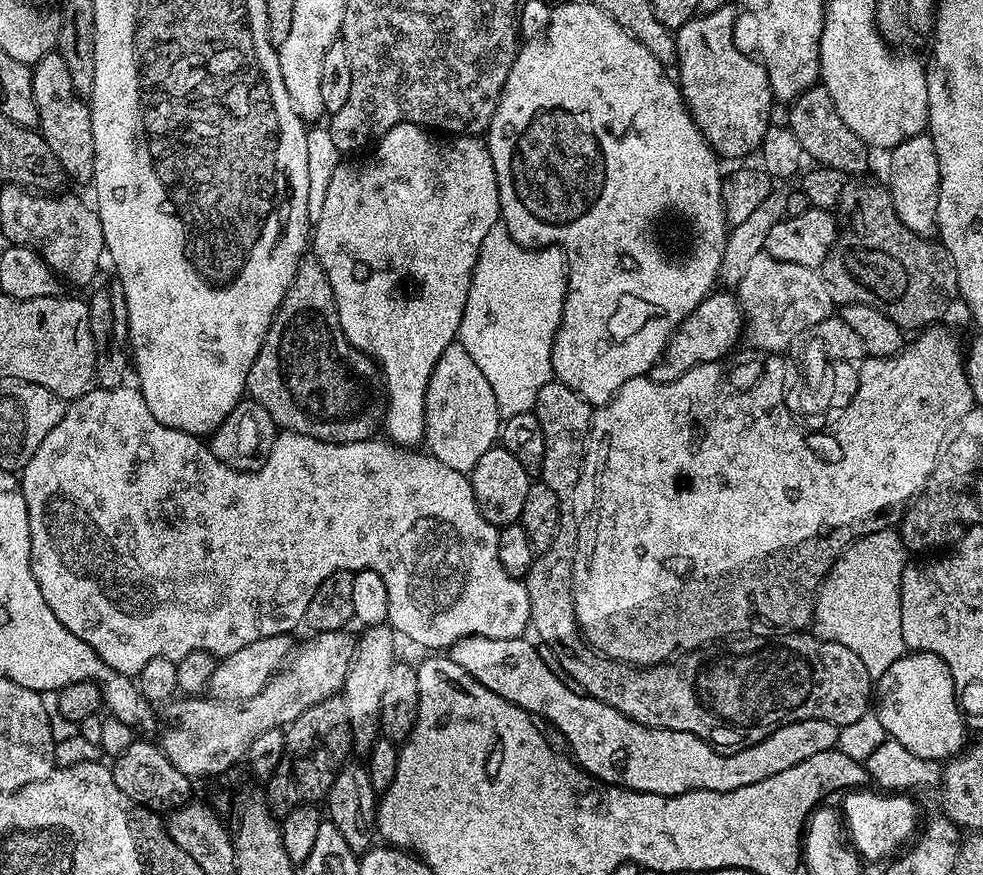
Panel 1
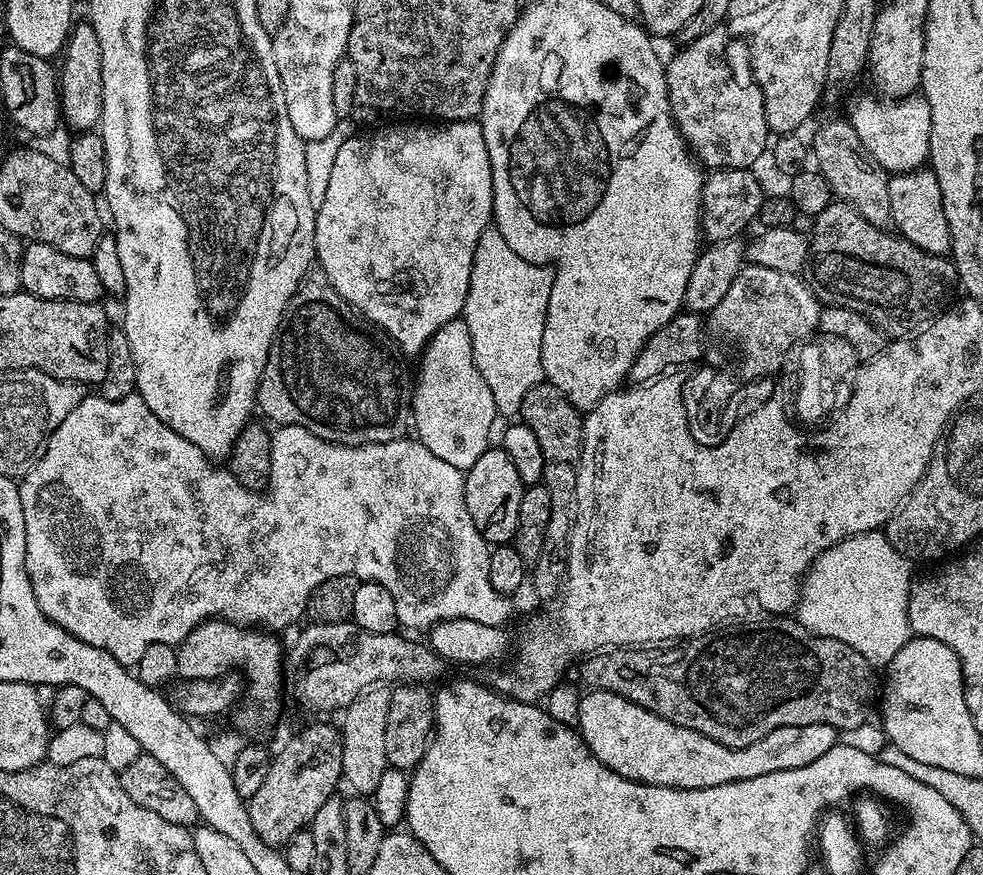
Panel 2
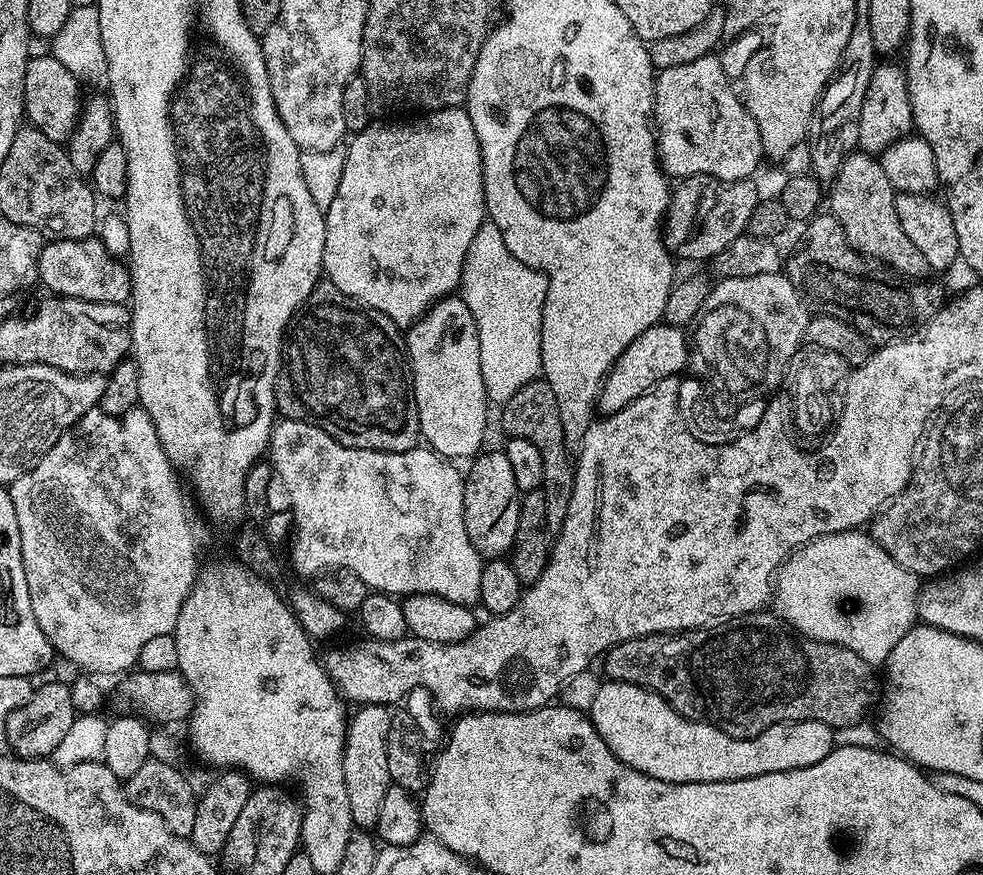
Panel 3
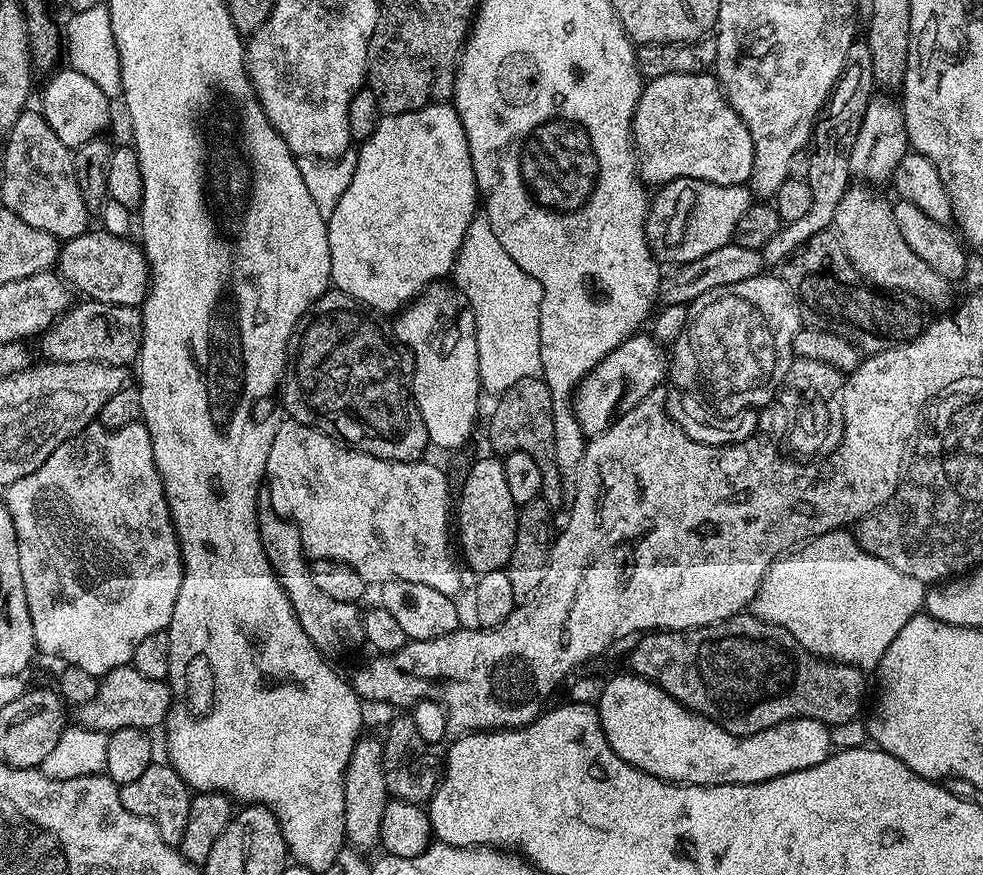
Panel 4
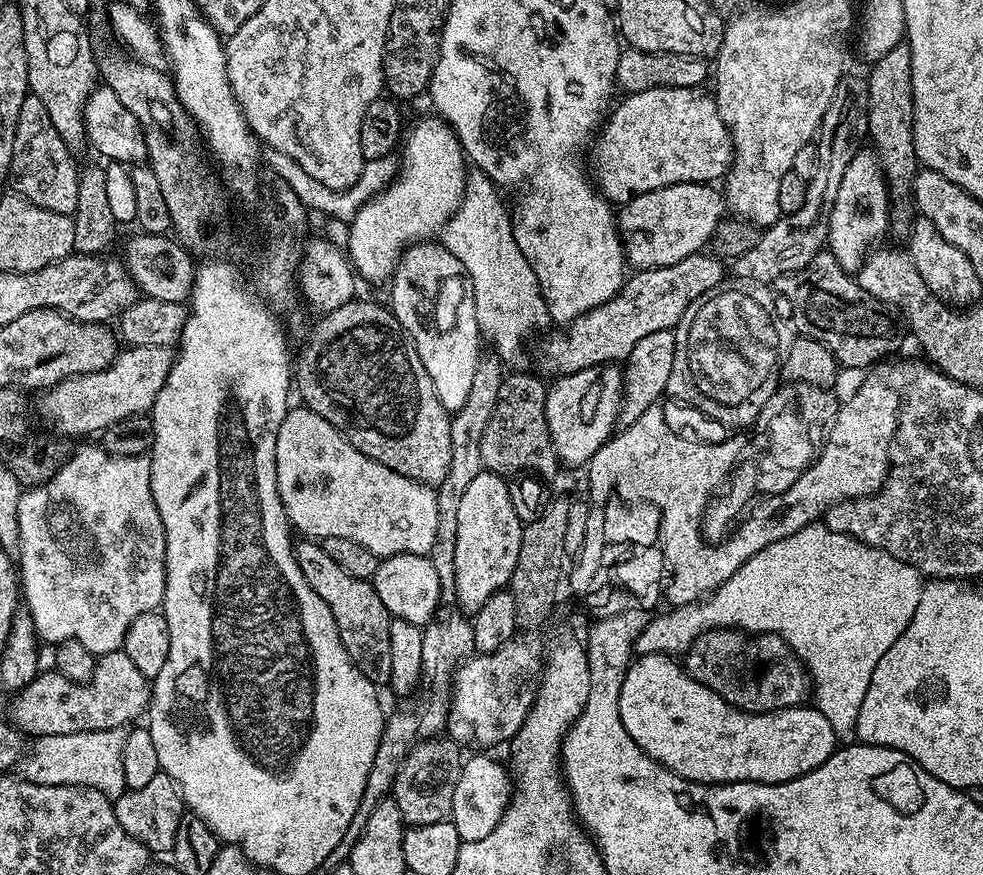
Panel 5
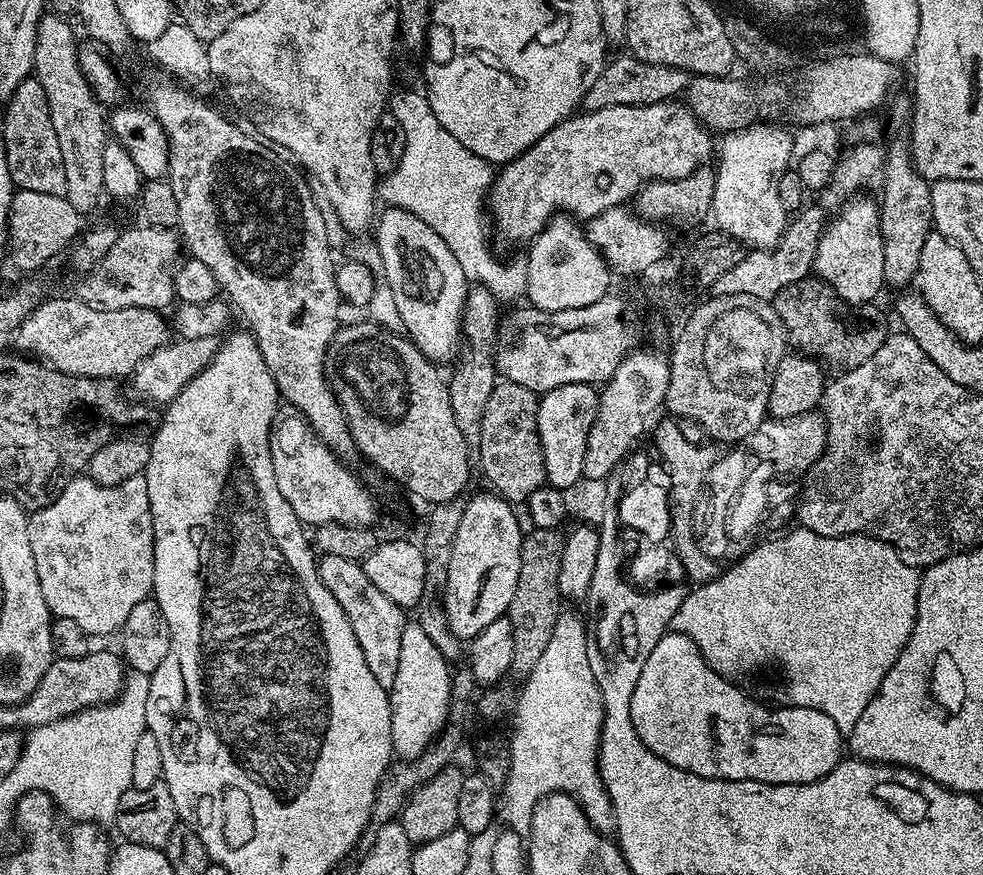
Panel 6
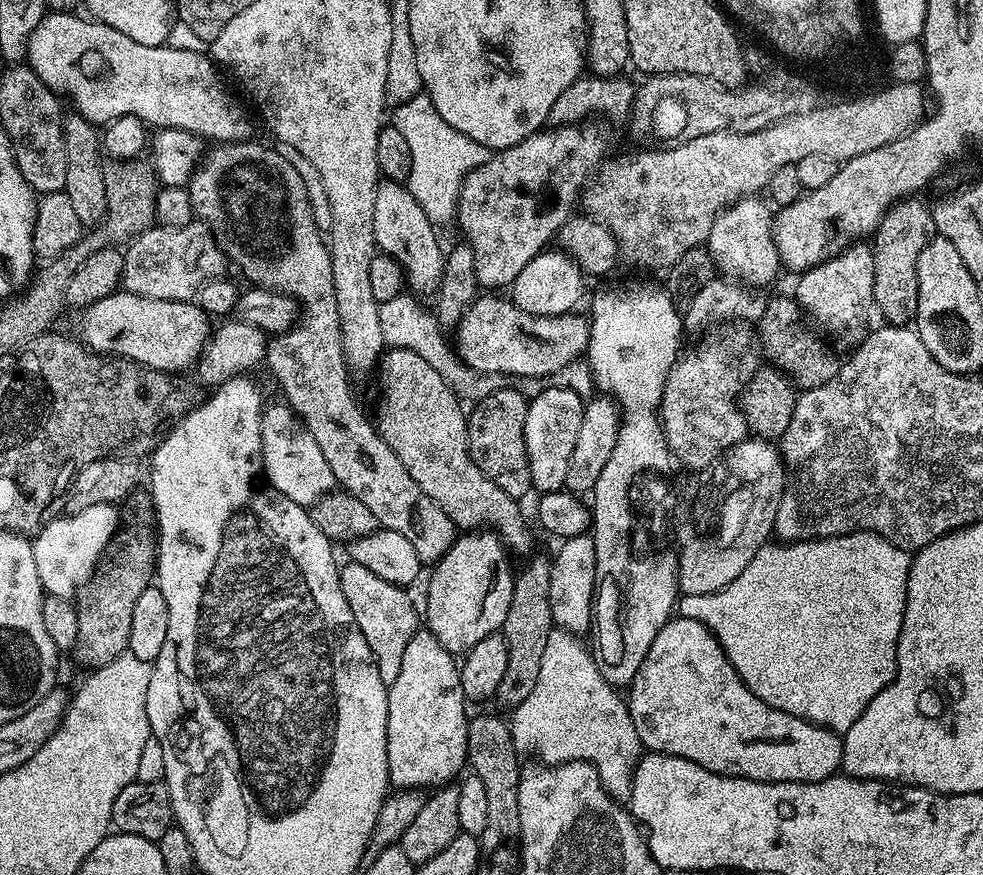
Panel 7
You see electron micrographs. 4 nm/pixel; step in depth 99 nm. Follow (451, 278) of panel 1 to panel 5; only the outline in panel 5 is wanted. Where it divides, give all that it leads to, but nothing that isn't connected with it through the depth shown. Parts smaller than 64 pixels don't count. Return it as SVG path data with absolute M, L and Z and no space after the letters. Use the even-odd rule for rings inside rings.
M435 114L422 117L409 132L407 129L399 156L401 162L404 163L400 168L400 173L393 180L389 179L381 192L377 192L371 200L362 204L348 225L349 242L346 255L355 274L357 272L364 280L387 281L395 272L396 263L399 262L404 249L410 247L411 244L431 241L435 237L432 235L435 232L437 235L443 229L445 222L452 217L454 210L458 210L462 202L466 157L464 148L446 121Z

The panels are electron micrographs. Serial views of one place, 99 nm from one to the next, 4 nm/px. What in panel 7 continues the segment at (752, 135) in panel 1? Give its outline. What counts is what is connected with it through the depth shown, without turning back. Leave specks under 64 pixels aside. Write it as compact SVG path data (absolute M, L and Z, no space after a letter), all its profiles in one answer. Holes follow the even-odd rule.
M592 123L549 127L527 136L522 142L489 155L486 163L474 169L462 182L456 203L456 220L464 227L463 239L473 250L474 274L481 289L504 290L512 285L518 274L526 270L526 262L545 251L573 215L575 208L572 207L577 206L586 185L605 163L604 155L608 152L607 134Z

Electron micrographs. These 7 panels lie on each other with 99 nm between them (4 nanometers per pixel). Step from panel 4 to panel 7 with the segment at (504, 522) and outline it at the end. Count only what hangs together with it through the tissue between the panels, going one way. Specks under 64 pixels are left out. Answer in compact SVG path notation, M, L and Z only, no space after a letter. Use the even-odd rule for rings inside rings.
M472 530L467 534L457 535L456 541L446 550L441 560L437 560L431 569L432 577L428 580L428 601L422 606L422 616L428 624L427 631L442 642L447 652L463 654L471 650L482 638L500 632L506 622L506 614L510 610L512 597L512 581L514 567L508 561L509 549L503 540L492 530Z

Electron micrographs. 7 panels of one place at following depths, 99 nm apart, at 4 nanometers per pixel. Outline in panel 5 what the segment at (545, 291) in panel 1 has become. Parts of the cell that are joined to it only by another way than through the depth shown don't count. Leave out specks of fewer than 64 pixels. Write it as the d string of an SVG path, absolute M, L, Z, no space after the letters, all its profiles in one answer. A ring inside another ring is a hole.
M472 170L465 175L464 193L458 210L445 222L442 229L442 243L462 266L466 266L466 274L470 278L470 286L474 290L474 310L478 318L481 337L486 341L497 360L505 365L520 366L524 360L524 343L535 328L549 323L548 307L544 296L540 293L540 283L522 250L518 250L518 242L512 234L510 210L500 201L501 189L482 171Z

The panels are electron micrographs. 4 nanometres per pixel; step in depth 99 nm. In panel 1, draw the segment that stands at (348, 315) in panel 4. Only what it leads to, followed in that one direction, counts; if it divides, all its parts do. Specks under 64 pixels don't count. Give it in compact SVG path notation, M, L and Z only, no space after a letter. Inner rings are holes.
M315 255L301 256L294 282L282 298L254 366L250 366L247 395L261 404L283 431L349 444L378 432L381 409L376 409L371 390L360 381L360 375L371 368L373 361L355 348L342 330L326 270Z

